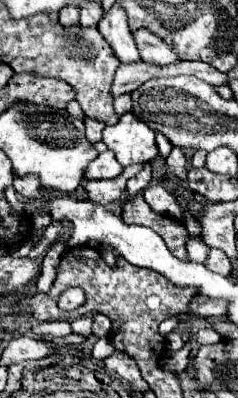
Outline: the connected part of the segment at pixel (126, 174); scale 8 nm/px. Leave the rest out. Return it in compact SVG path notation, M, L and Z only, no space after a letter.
M133 164L133 166L127 166L117 178L111 178L111 180L85 180L83 182L83 188L89 196L89 200L101 204L101 206L107 206L115 200L119 200L123 196L123 188L127 184L127 180L131 176L135 176L143 166L141 164Z

